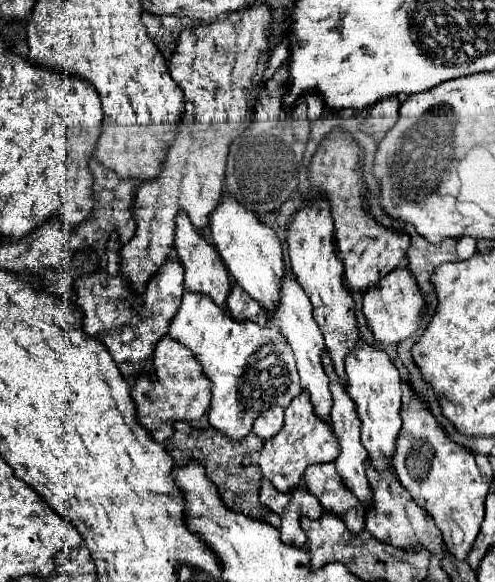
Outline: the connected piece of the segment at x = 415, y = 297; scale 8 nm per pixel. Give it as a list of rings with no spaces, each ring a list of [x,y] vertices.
[[[407,267],[393,269],[363,295],[363,313],[379,345],[395,345],[407,339],[411,333],[419,329],[425,311],[427,311],[427,301],[419,289],[415,275]]]

